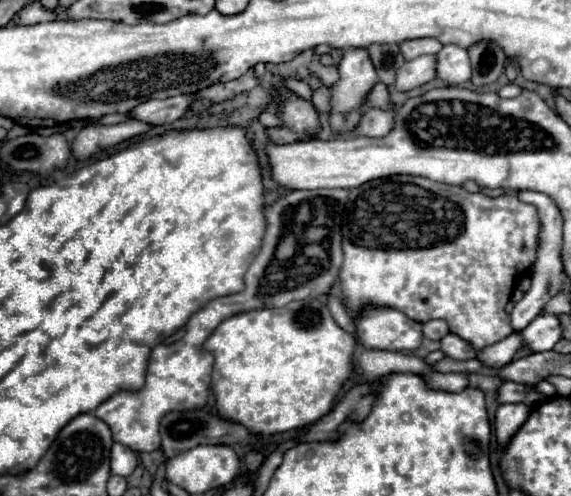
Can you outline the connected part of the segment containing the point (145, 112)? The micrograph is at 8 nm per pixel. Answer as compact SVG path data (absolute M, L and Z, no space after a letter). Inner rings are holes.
M178 95L170 99L150 99L142 103L142 107L136 107L130 111L132 119L142 119L152 125L164 125L164 123L174 123L180 119L188 105L194 101L194 95Z

